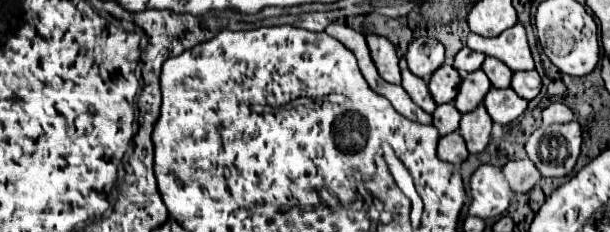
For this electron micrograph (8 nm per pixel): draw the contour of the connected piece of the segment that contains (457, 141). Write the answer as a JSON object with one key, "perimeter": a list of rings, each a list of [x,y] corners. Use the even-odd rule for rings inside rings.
{"perimeter":[[[453,132],[453,134],[447,134],[439,140],[439,146],[437,146],[437,154],[441,160],[449,162],[449,164],[455,164],[455,166],[461,166],[465,160],[467,160],[467,146],[463,144],[463,136],[459,136],[459,132]]]}

